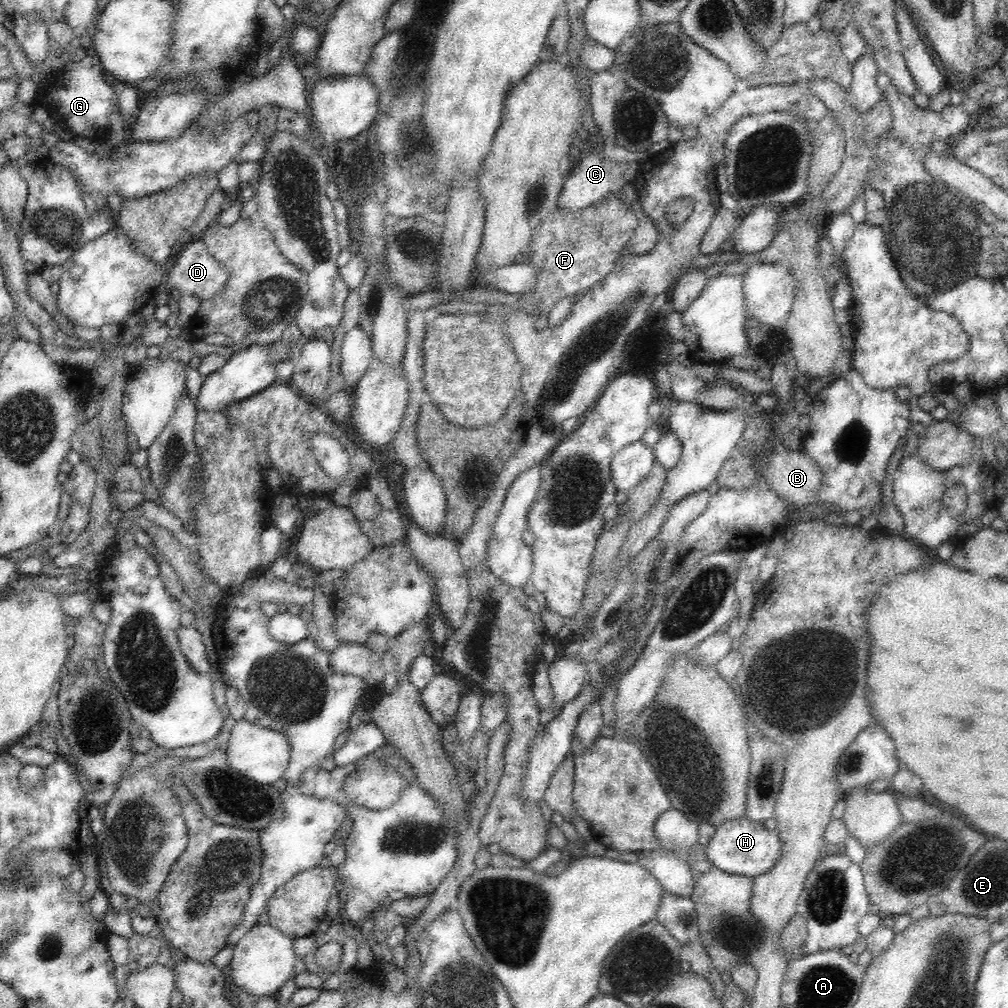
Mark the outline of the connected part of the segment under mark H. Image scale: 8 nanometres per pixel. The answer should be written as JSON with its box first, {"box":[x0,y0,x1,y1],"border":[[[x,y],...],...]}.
{"box":[705,816,783,878],"border":[[[740,816],[715,827],[714,834],[705,846],[705,851],[710,863],[721,871],[754,878],[769,872],[777,864],[782,854],[782,847],[783,842],[777,827],[768,830],[763,823]]]}

